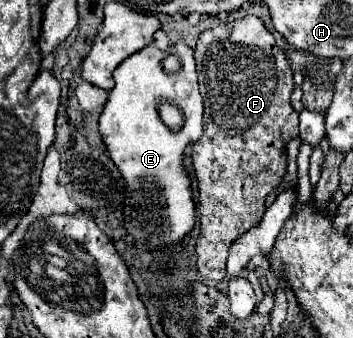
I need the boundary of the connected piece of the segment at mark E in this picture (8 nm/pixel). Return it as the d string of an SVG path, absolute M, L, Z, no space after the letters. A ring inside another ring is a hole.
M175 42L167 50L157 50L153 44L131 54L113 72L115 86L109 92L105 108L99 116L99 132L107 148L107 156L119 168L125 180L123 226L135 244L145 244L147 252L159 256L167 248L183 242L195 226L195 200L191 180L183 168L183 150L201 138L203 132L203 98L197 86L193 50ZM167 54L177 54L181 70L165 74L161 60ZM159 102L171 102L185 114L185 124L179 132L171 132L159 118ZM153 184L153 186L141 186Z

